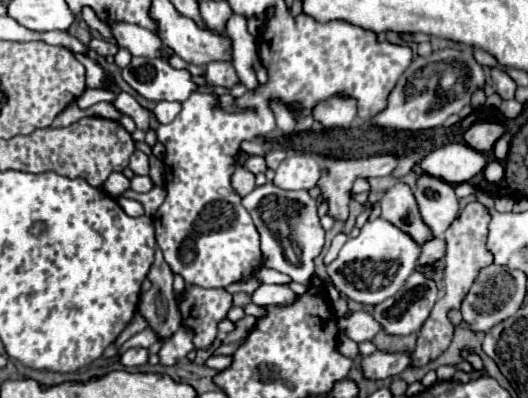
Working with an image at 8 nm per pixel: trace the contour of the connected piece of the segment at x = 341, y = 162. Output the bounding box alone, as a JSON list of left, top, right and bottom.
[317,155,397,221]

